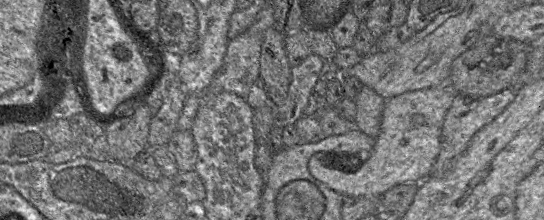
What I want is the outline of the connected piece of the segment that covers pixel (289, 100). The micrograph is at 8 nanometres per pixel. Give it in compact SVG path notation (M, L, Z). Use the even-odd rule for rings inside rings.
M311 53L300 65L291 68L291 83L282 105L273 106L274 127L295 124L304 116L309 96L319 79L324 59Z

